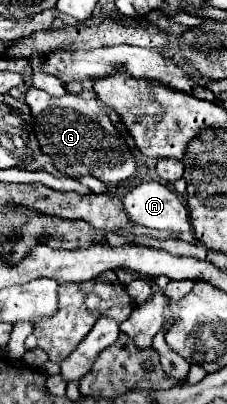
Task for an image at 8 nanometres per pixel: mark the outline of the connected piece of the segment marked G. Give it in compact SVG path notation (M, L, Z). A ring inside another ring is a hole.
M29 87L25 103L31 107L35 119L35 135L43 153L51 155L55 167L67 175L93 175L103 183L123 183L135 175L137 165L127 141L119 135L117 127L107 113L101 111L101 101L87 101L81 95L49 97L45 91ZM129 153L129 159L127 159Z

